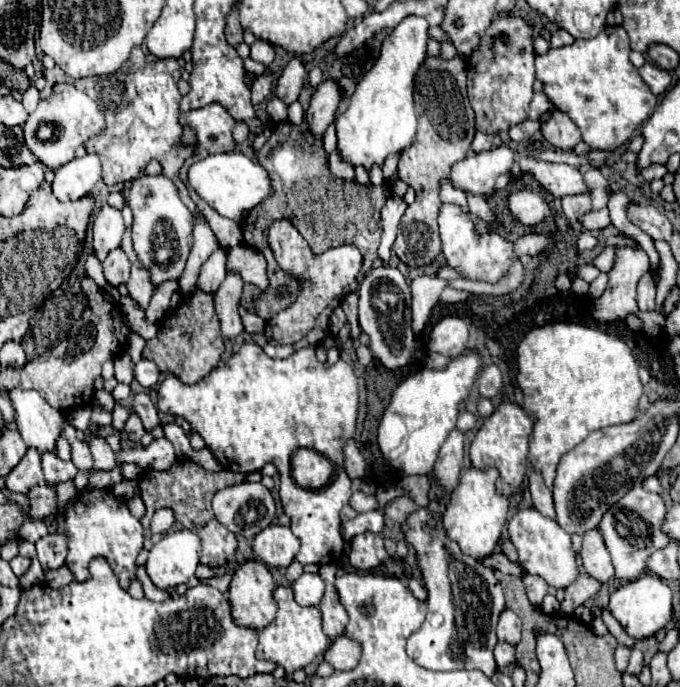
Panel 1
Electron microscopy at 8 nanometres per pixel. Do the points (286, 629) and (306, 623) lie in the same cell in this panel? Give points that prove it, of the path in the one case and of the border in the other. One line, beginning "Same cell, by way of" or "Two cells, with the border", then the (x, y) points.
Same cell, by way of (296, 630)

